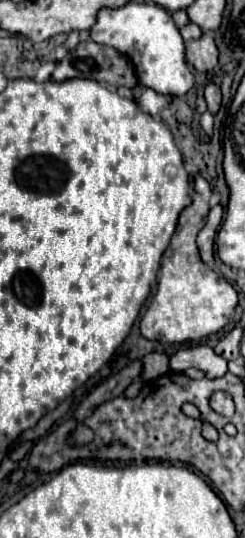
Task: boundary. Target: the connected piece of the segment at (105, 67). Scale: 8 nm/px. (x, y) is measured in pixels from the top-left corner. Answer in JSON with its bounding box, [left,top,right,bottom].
[53,42,137,88]

